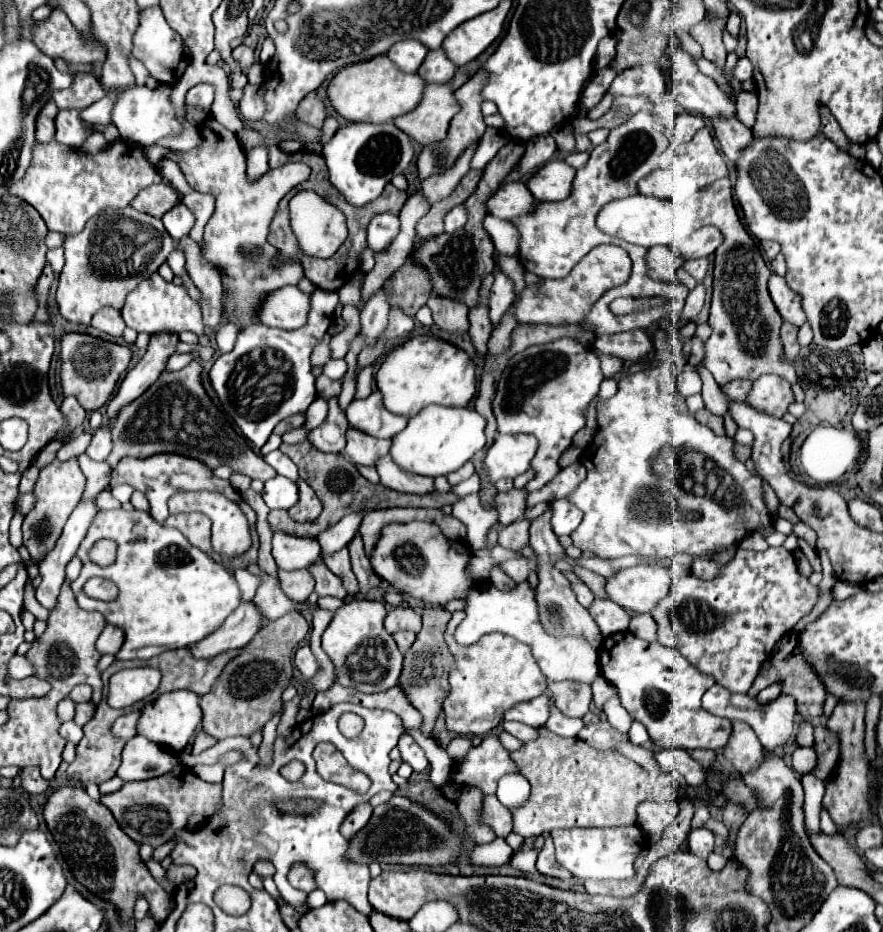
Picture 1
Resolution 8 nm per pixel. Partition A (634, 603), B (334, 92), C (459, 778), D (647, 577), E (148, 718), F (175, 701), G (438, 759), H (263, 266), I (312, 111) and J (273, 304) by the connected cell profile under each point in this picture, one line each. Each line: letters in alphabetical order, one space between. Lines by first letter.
A D
B
C
E F
G
H
I
J

